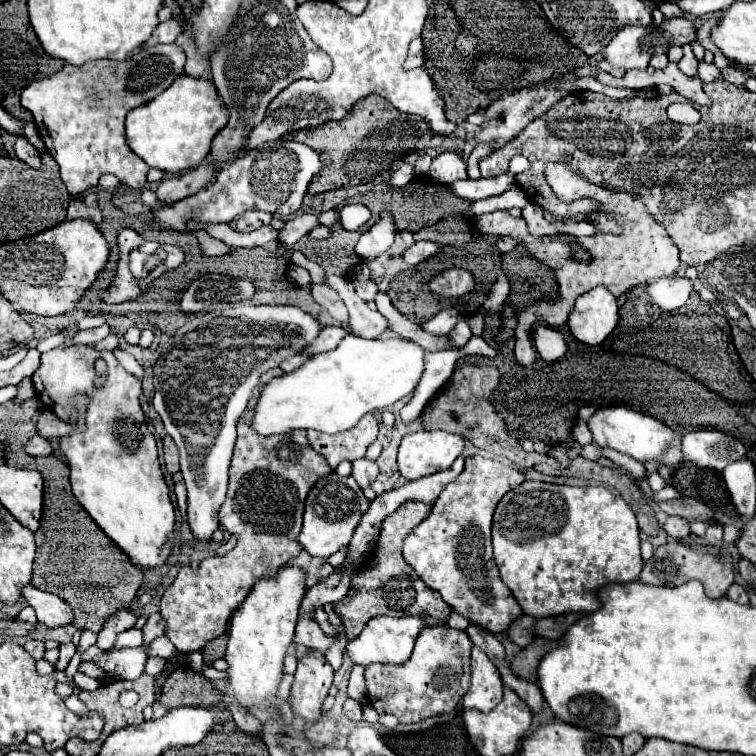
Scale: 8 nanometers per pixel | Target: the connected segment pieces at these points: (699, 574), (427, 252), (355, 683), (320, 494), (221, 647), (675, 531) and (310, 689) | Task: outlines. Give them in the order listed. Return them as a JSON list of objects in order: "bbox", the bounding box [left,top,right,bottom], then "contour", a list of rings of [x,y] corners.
[{"bbox":[640,542,734,598],"contour":[[[666,542],[656,548],[654,558],[644,564],[644,570],[640,574],[640,582],[652,584],[652,586],[680,586],[688,580],[700,580],[704,584],[706,596],[710,596],[710,598],[724,596],[728,586],[734,582],[734,570],[732,570],[730,556],[724,556],[724,560],[720,560],[712,552],[696,550],[690,544]]]},{"bbox":[402,242,440,266],"contour":[[[414,242],[414,246],[410,246],[402,252],[402,260],[410,266],[416,266],[416,264],[424,262],[426,258],[434,256],[438,252],[438,248],[440,246],[434,244],[434,242]]]},{"bbox":[348,666,366,702],"contour":[[[354,666],[352,674],[350,674],[350,684],[348,684],[348,696],[358,700],[358,702],[366,702],[366,686],[364,686],[364,666]]]},{"bbox":[298,472,370,558],"contour":[[[330,472],[326,478],[320,478],[308,492],[306,510],[304,510],[304,526],[298,536],[298,542],[312,556],[324,556],[324,558],[332,556],[334,552],[338,552],[350,542],[354,528],[358,526],[362,518],[362,510],[366,510],[368,506],[370,506],[370,500],[362,494],[362,488],[356,484],[352,476],[342,478]]]},{"bbox":[202,634,228,664],"contour":[[[228,634],[212,640],[204,650],[202,650],[202,656],[204,656],[204,664],[212,664],[212,660],[216,658],[222,658],[224,652],[226,652],[226,644],[228,644]]]},{"bbox":[662,516,690,540],"contour":[[[668,516],[668,520],[662,524],[662,528],[670,538],[676,538],[676,540],[682,540],[690,534],[688,520],[680,518],[680,516]]]},{"bbox":[290,650,334,724],"contour":[[[310,650],[302,660],[298,660],[298,670],[290,692],[294,716],[306,718],[308,724],[320,718],[320,706],[328,696],[332,674],[334,670],[320,650]]]}]

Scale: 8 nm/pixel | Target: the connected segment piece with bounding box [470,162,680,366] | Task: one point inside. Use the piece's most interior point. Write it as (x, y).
(629, 248)

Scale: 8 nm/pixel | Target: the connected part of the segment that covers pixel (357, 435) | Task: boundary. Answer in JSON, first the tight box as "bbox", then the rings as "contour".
{"bbox":[308,414,378,470],"contour":[[[374,414],[362,416],[354,428],[334,436],[308,430],[310,446],[328,460],[332,470],[336,470],[336,466],[342,460],[354,462],[358,458],[364,458],[366,448],[376,440],[376,436],[378,436],[378,420]]]}

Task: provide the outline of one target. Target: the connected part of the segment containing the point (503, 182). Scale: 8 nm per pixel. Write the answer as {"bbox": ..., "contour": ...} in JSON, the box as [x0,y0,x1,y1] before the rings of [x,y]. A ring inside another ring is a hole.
{"bbox":[450,172,516,200],"contour":[[[506,172],[502,176],[494,176],[494,178],[478,178],[478,180],[472,180],[472,178],[466,178],[466,180],[460,180],[460,182],[452,182],[450,184],[450,190],[460,196],[460,198],[466,198],[466,200],[482,200],[482,198],[490,198],[490,196],[498,196],[502,192],[506,192],[508,188],[514,188],[516,186],[516,178]]]}

